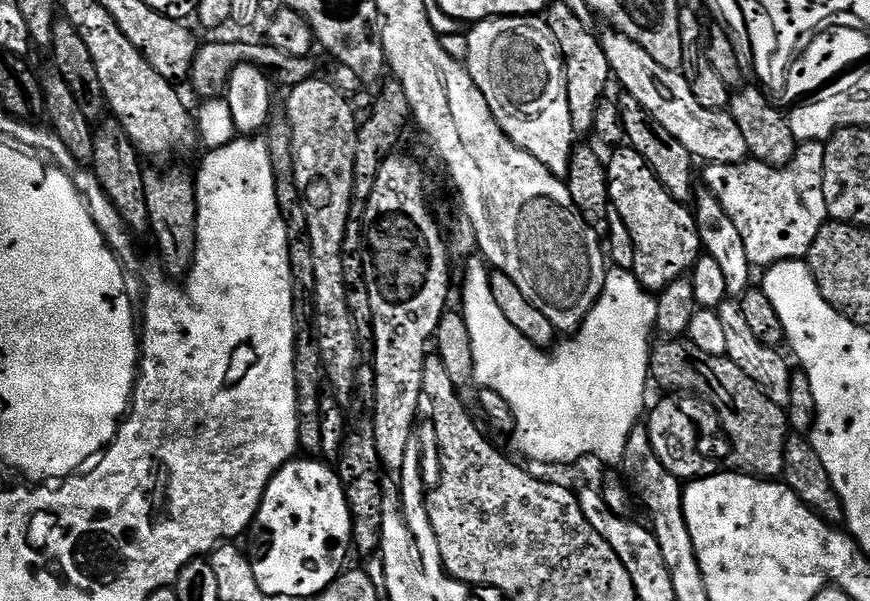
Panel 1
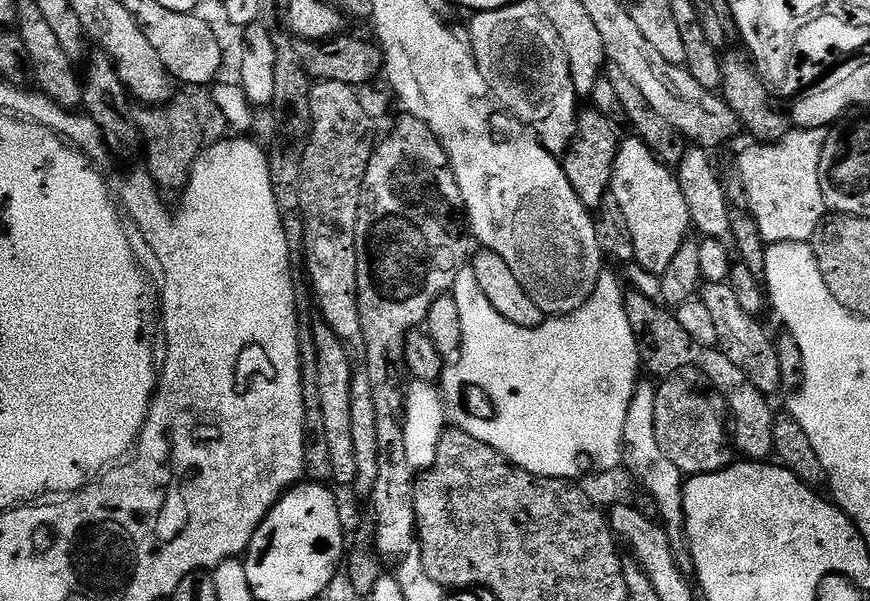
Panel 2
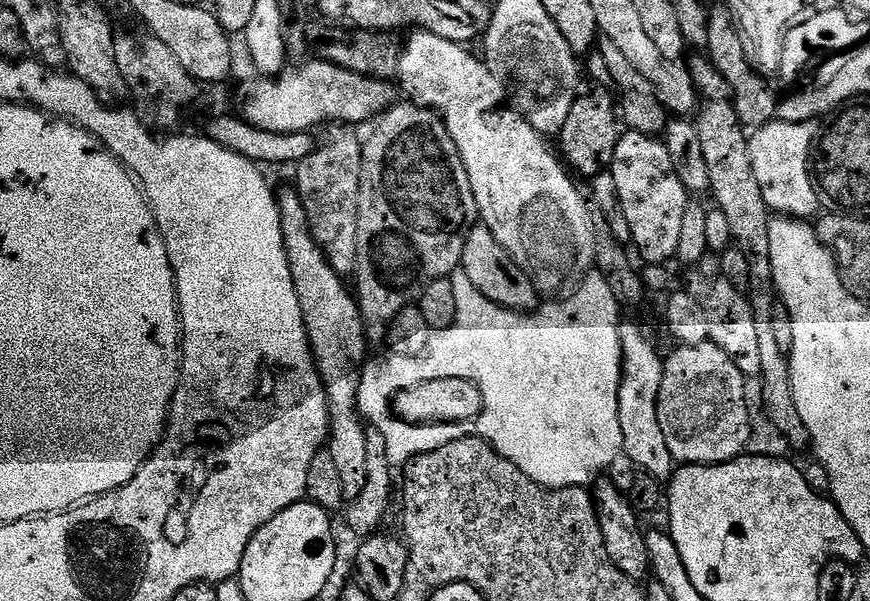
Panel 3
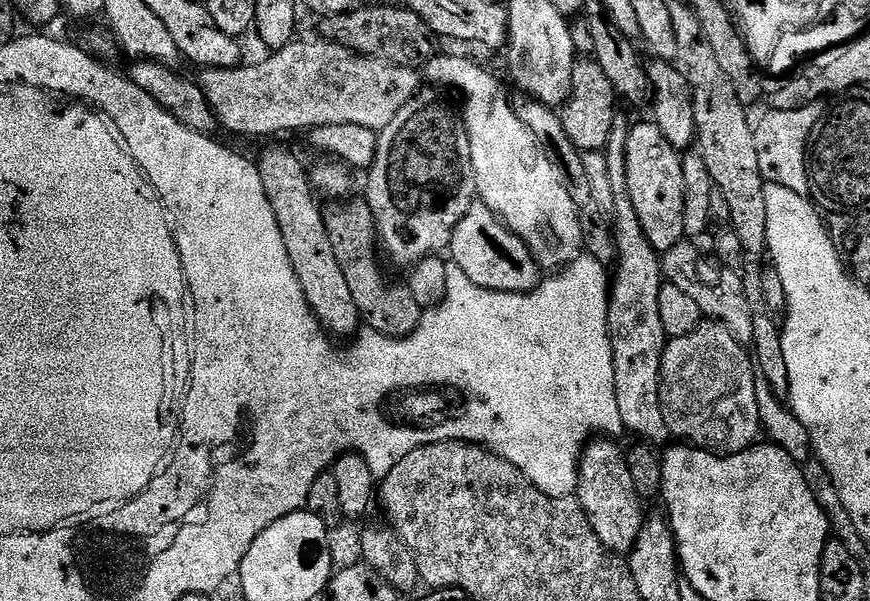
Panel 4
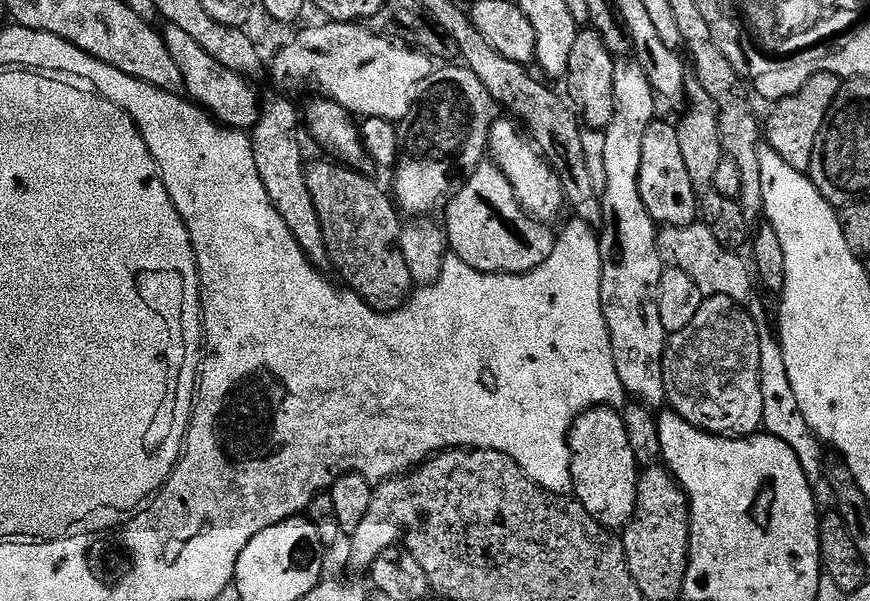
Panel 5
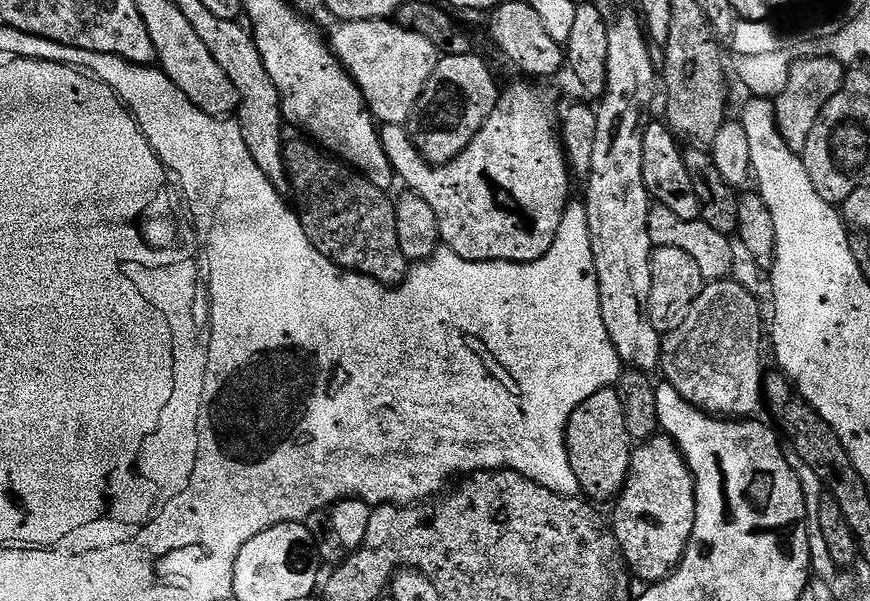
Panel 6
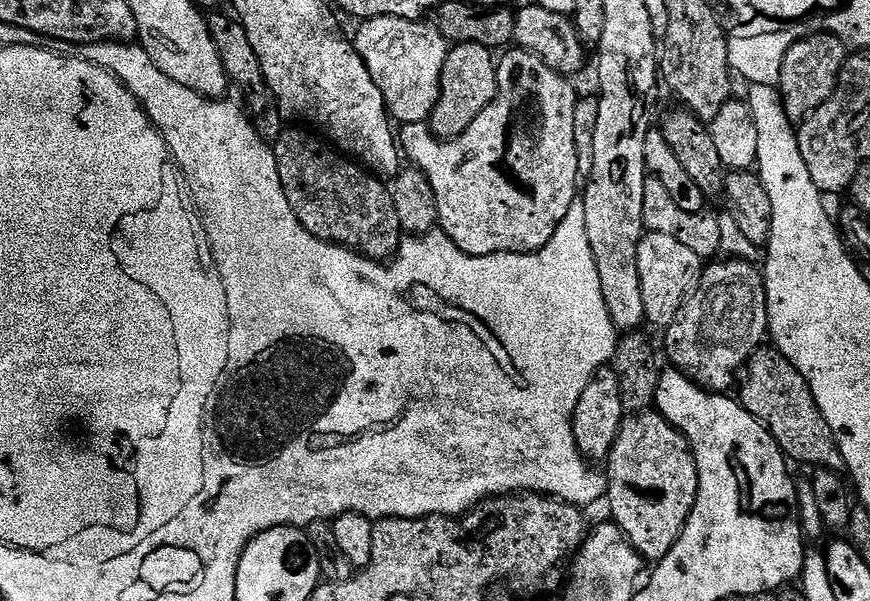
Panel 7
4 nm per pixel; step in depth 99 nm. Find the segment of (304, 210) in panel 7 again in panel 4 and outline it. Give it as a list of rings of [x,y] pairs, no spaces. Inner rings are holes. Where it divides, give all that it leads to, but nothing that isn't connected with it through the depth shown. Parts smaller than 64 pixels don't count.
[[[348,198],[343,202],[332,202],[324,208],[324,221],[326,230],[330,234],[330,246],[334,246],[334,255],[338,257],[338,266],[342,266],[342,275],[350,285],[350,294],[354,298],[354,306],[358,306],[360,319],[367,327],[378,330],[378,334],[387,336],[408,336],[418,326],[422,310],[418,302],[414,302],[414,294],[410,294],[407,283],[391,284],[384,268],[380,265],[382,252],[378,247],[376,223],[374,214],[370,210],[367,199]]]

